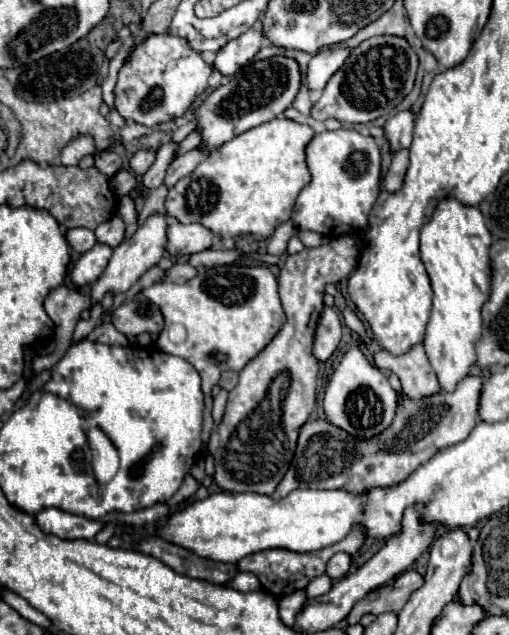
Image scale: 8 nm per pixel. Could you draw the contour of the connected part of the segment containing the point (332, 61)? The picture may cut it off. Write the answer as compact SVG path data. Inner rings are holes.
M324 48L308 62L306 84L310 90L322 90L330 76L344 64L350 50L342 48Z

